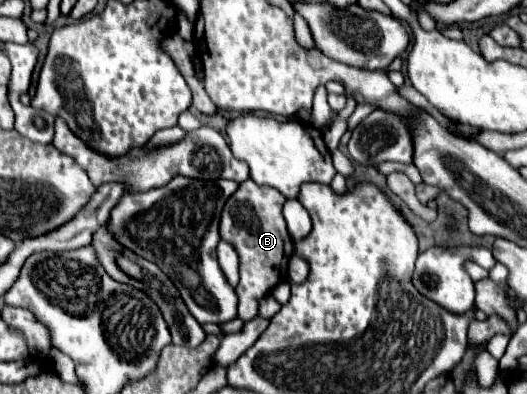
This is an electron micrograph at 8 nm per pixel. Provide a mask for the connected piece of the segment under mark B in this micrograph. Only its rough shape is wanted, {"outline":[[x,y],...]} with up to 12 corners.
{"outline":[[243,181],[219,233],[239,255],[237,317],[287,281],[293,239],[277,189]]}

